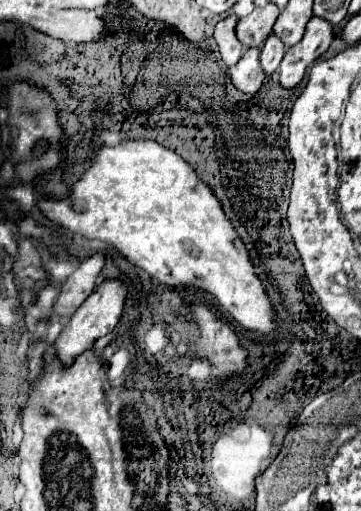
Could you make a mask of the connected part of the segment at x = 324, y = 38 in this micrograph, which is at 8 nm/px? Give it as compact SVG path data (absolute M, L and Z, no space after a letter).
M312 17L306 25L306 33L300 43L288 49L284 55L278 75L280 83L284 87L296 87L310 63L314 63L332 43L334 39L334 25L330 21L324 21L322 17Z

